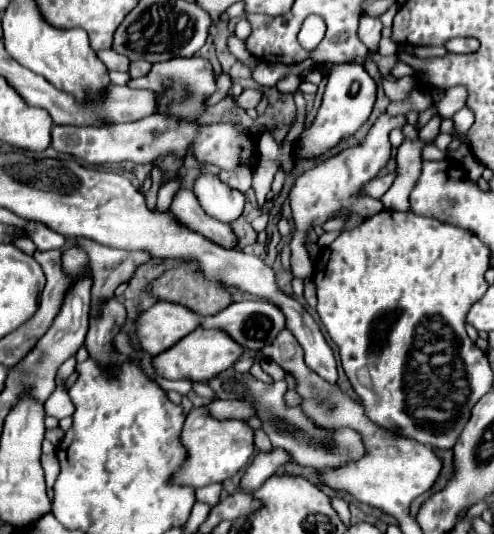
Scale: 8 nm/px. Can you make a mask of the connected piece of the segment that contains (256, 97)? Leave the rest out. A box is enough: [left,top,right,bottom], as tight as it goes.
[236,89,264,109]

